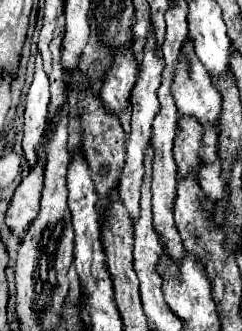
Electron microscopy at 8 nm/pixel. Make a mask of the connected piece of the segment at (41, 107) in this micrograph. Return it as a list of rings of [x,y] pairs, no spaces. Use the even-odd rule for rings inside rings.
[[[37,68],[31,88],[27,92],[27,100],[25,100],[23,152],[25,152],[29,168],[33,168],[39,162],[37,148],[39,148],[43,132],[45,132],[45,116],[47,116],[47,108],[49,108],[49,98],[51,98],[49,78],[43,72],[43,68]]]

